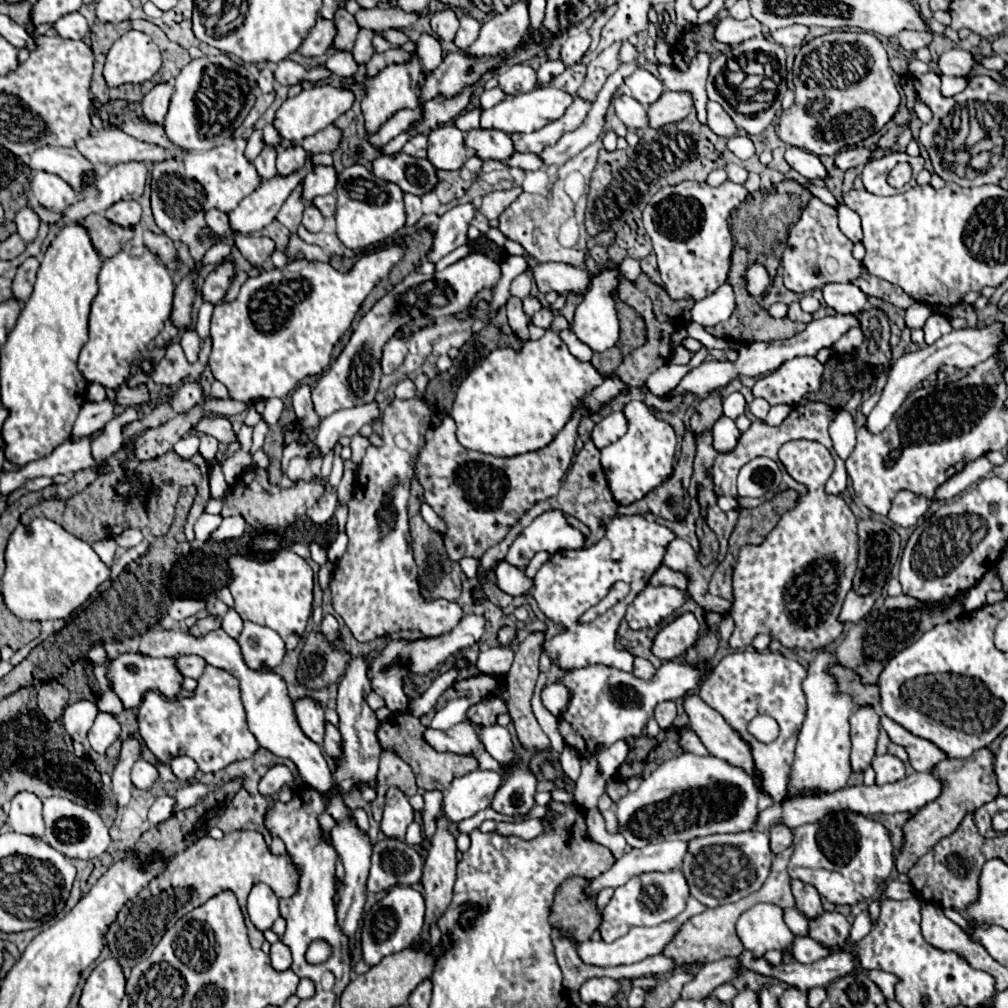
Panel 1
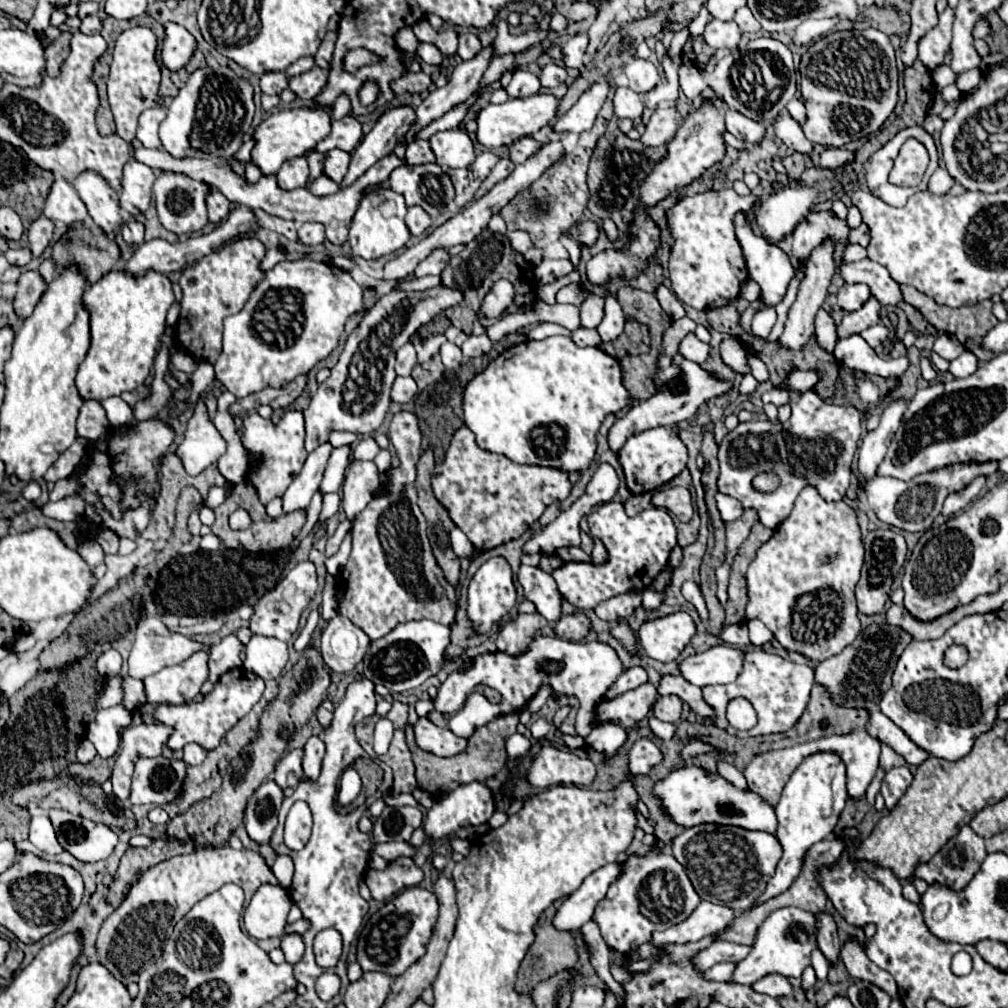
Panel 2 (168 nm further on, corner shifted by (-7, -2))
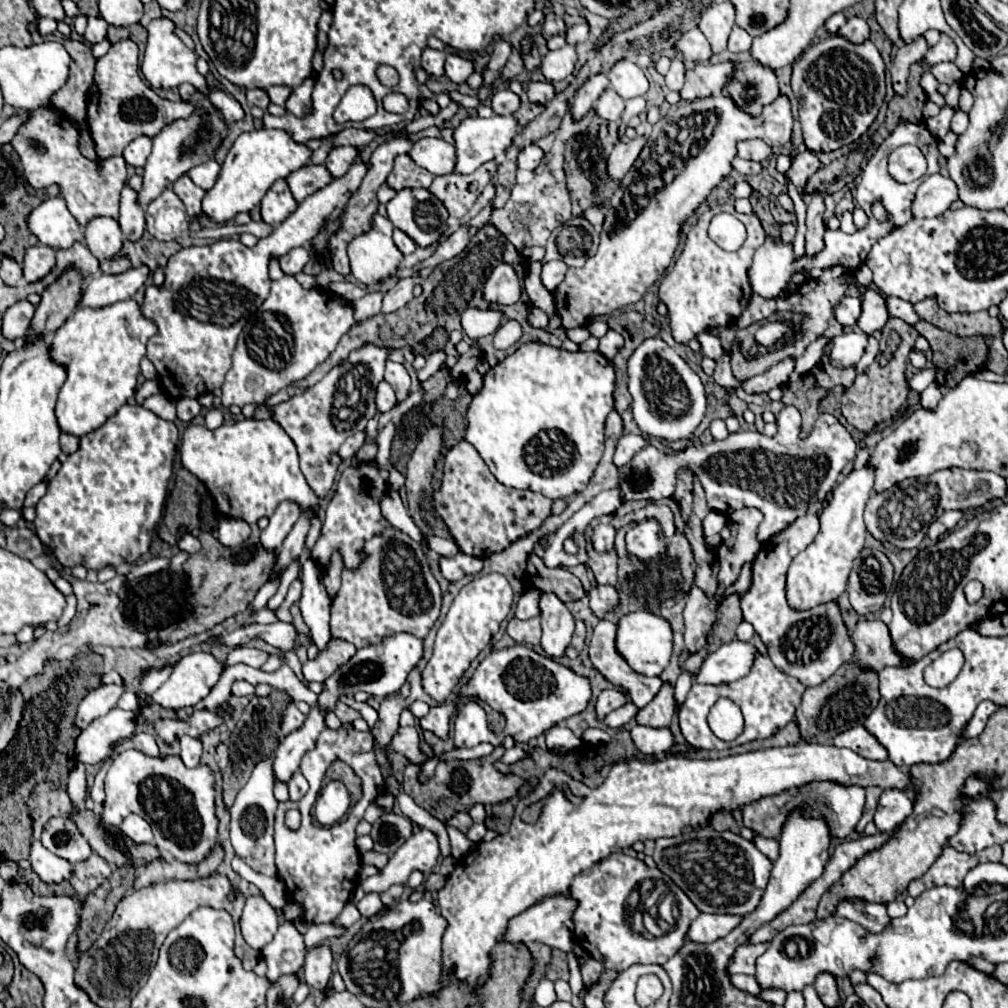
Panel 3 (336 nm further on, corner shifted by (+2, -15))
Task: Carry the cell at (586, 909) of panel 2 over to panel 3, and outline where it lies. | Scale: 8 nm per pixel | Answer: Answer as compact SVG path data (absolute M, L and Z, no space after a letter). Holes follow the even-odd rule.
M554 895L554 897L546 897L538 903L534 903L532 907L524 909L522 913L514 915L508 921L506 933L502 935L502 941L508 943L528 943L528 941L540 941L548 947L556 947L568 953L568 963L570 963L570 987L572 993L580 993L584 991L584 983L580 979L580 967L576 957L572 955L572 947L574 947L574 923L570 923L570 911L574 911L574 899L566 899L564 895Z

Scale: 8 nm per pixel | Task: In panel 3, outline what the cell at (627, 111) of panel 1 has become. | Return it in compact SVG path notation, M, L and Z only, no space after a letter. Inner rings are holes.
M608 87L600 97L598 101L594 103L594 111L602 117L602 119L608 119L608 121L618 121L622 117L622 111L624 111L624 101L620 99L620 95Z

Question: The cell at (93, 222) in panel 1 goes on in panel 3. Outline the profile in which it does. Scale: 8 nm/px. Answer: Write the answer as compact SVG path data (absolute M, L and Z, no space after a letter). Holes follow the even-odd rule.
M66 271L56 283L42 293L42 303L30 323L32 337L50 337L78 307L82 295L82 275L78 271Z

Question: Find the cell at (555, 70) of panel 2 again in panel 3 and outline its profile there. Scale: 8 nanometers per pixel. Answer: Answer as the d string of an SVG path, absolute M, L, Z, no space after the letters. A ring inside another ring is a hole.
M532 81L528 87L528 99L530 103L536 103L536 105L546 105L548 101L554 99L554 95L556 95L554 87L548 81Z

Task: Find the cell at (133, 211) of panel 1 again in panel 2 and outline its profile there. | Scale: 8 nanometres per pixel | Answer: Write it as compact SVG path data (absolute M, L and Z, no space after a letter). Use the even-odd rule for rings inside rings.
M137 220L125 222L121 226L121 236L129 244L141 244L143 242L143 232L145 232L145 226L141 222L137 222Z

